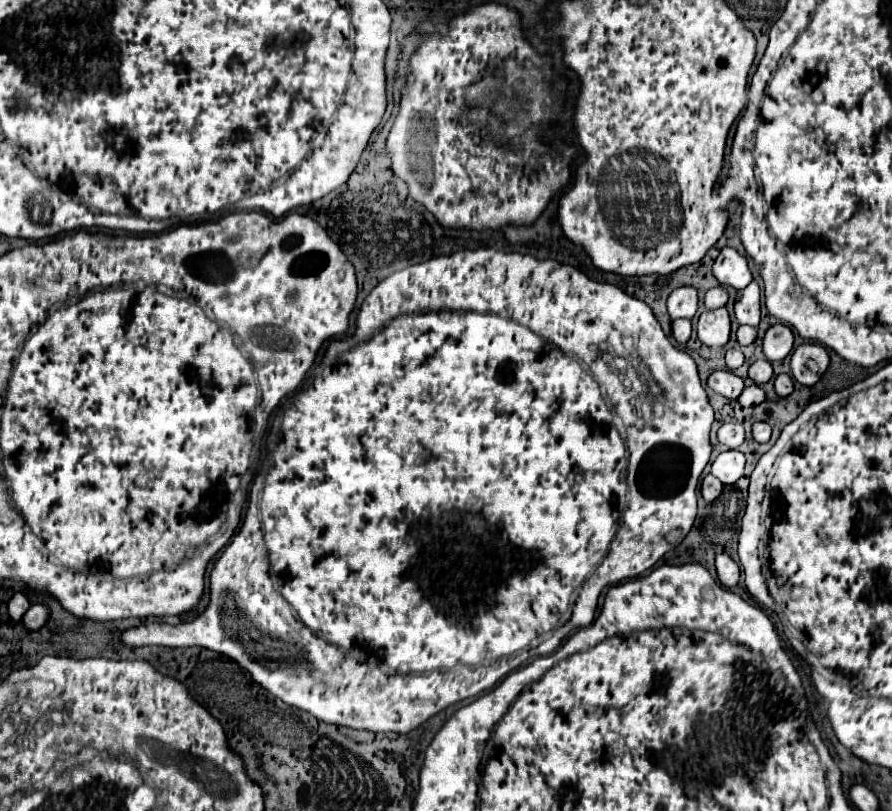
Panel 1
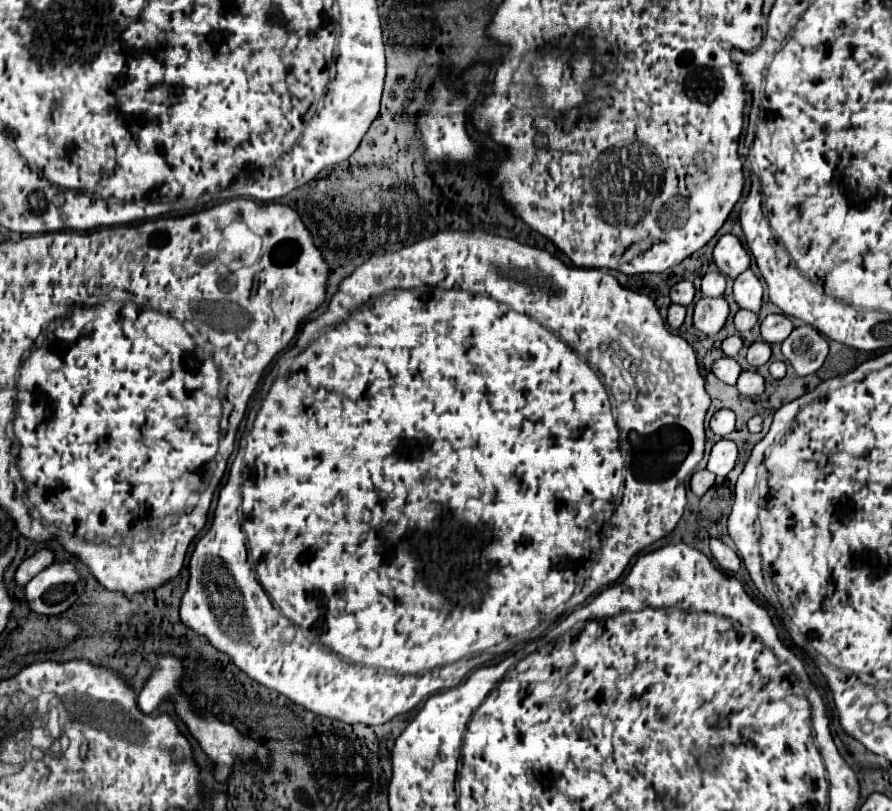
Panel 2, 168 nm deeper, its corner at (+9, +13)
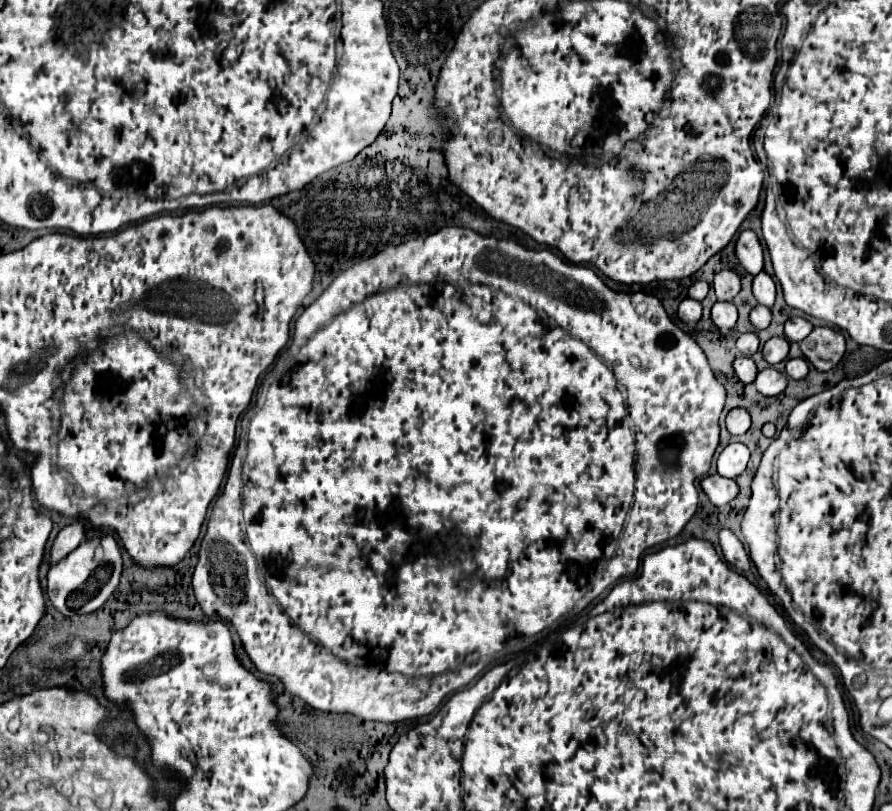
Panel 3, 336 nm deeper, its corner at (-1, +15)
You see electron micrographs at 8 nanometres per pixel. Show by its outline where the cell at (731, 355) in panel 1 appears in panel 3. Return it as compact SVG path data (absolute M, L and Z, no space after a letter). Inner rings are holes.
M747 332L747 334L741 334L737 338L737 350L745 356L753 356L759 348L759 338L753 334L753 332Z

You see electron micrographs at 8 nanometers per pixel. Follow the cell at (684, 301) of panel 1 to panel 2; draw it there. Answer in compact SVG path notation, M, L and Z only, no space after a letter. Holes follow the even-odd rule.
M679 282L671 288L671 302L675 304L683 304L683 306L689 306L693 302L693 296L695 296L695 286L693 282Z

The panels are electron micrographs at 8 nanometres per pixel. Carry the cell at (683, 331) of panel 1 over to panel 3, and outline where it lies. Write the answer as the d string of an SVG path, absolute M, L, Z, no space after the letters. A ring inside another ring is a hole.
M685 298L681 304L679 304L679 310L677 310L677 316L679 320L683 322L697 322L701 318L701 302L693 300L693 298Z

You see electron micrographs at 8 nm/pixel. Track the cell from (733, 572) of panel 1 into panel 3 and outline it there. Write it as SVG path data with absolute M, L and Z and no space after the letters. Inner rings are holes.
M721 530L719 532L719 544L721 544L721 550L723 550L725 560L731 566L735 566L737 570L749 570L749 566L751 566L749 554L743 548L741 540L731 530Z

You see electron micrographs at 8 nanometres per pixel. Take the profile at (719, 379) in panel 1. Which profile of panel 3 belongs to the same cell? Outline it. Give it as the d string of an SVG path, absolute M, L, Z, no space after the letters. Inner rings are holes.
M739 356L739 358L733 362L733 368L735 368L735 374L739 376L739 380L745 382L745 384L751 384L751 382L755 380L755 376L757 376L757 366L755 366L755 362L753 362L751 358L747 358L747 356Z

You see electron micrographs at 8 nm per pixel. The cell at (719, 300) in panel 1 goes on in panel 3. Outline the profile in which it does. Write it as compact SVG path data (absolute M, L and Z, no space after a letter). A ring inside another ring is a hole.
M721 270L715 274L713 288L715 288L717 300L733 300L741 290L741 282L733 270Z

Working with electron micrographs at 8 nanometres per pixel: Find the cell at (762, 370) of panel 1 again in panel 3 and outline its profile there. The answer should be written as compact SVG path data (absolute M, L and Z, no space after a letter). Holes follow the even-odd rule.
M771 338L763 344L763 358L769 362L769 364L779 364L787 352L789 352L789 342L785 338Z

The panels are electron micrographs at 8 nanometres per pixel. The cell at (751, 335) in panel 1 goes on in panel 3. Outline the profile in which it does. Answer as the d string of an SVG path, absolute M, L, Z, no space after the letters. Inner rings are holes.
M755 306L753 310L751 310L751 314L749 314L749 320L751 320L751 324L757 328L757 330L763 330L763 328L767 328L769 326L769 322L771 322L771 310L767 308L767 306Z

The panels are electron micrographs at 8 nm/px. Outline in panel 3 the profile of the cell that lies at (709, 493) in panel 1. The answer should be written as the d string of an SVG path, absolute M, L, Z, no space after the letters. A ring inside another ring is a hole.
M709 474L701 480L701 488L703 492L709 496L709 500L717 506L717 508L723 508L725 504L729 504L735 494L737 494L737 484L735 480L729 480L729 478L723 478L719 474Z

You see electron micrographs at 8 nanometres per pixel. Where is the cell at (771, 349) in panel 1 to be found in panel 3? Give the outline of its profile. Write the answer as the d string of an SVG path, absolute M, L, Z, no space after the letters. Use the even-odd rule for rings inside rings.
M789 318L785 322L785 338L791 342L801 342L803 338L809 336L811 330L813 330L813 326L805 318Z

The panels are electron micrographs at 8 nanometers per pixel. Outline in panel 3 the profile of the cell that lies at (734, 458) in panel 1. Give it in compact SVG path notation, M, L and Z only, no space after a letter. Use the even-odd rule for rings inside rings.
M731 442L717 458L717 472L725 478L737 478L749 462L749 448L741 442Z

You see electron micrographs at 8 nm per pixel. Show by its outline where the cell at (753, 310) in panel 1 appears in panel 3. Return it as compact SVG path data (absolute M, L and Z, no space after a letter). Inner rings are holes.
M759 272L753 278L753 294L759 304L771 308L775 302L775 282L767 272Z

